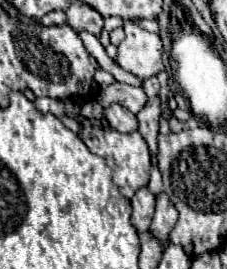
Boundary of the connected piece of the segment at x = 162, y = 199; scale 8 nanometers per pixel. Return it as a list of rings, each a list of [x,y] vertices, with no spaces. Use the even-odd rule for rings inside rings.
[[[161,192],[157,196],[157,210],[155,210],[155,216],[153,216],[153,222],[151,222],[151,232],[161,238],[167,246],[167,240],[169,240],[169,232],[173,230],[177,222],[177,208],[169,202],[169,196],[165,192]]]

